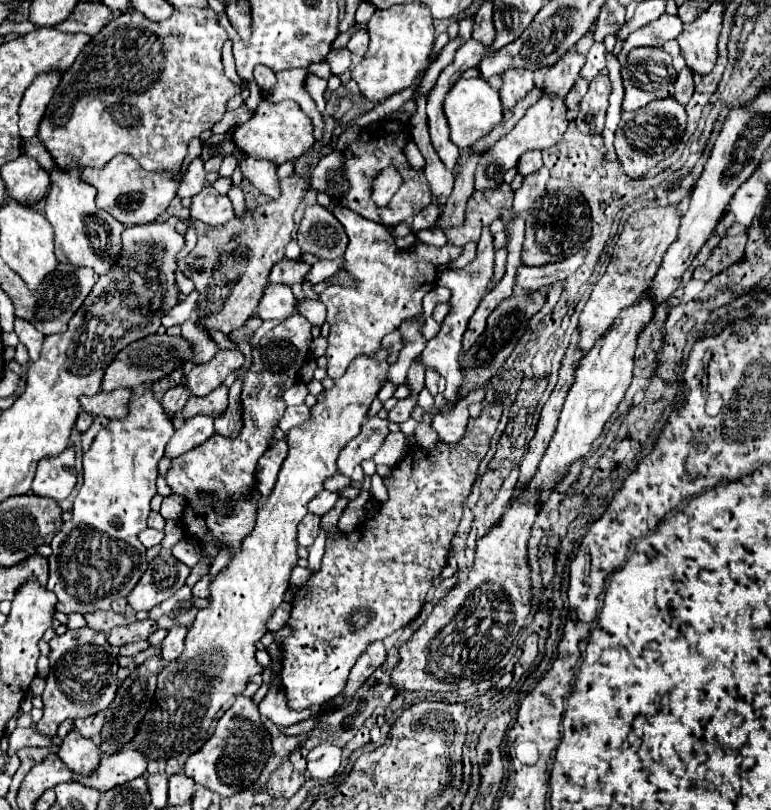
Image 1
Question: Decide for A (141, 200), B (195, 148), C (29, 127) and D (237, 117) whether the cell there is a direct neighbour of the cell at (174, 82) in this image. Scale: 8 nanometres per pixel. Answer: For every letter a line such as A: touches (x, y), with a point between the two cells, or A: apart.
A: touches (136, 162)
B: touches (187, 148)
C: touches (47, 106)
D: touches (219, 120)

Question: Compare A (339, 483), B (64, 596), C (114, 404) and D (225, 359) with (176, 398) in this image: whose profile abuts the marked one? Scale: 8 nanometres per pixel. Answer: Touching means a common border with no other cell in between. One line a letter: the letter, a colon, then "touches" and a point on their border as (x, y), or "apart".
A: apart
B: touches (165, 412)
C: apart
D: touches (187, 388)

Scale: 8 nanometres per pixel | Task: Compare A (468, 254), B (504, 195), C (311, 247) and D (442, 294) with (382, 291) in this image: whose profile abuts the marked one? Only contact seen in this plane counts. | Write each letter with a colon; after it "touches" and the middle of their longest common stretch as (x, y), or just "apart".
A: touches (455, 258)
B: touches (455, 245)
C: touches (343, 229)
D: touches (423, 296)

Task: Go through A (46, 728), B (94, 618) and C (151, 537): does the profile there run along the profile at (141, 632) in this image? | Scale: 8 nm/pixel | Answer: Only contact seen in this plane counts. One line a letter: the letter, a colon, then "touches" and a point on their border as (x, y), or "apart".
A: touches (109, 642)
B: touches (116, 627)
C: apart

